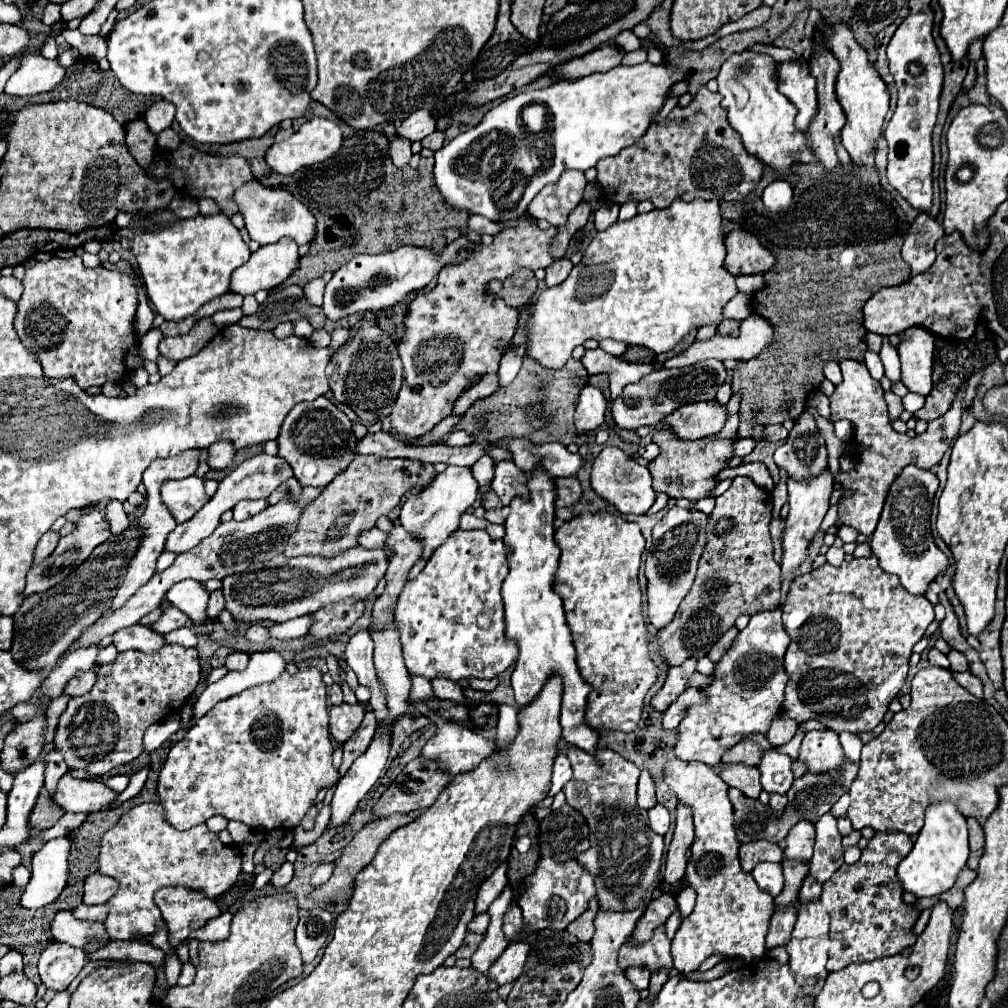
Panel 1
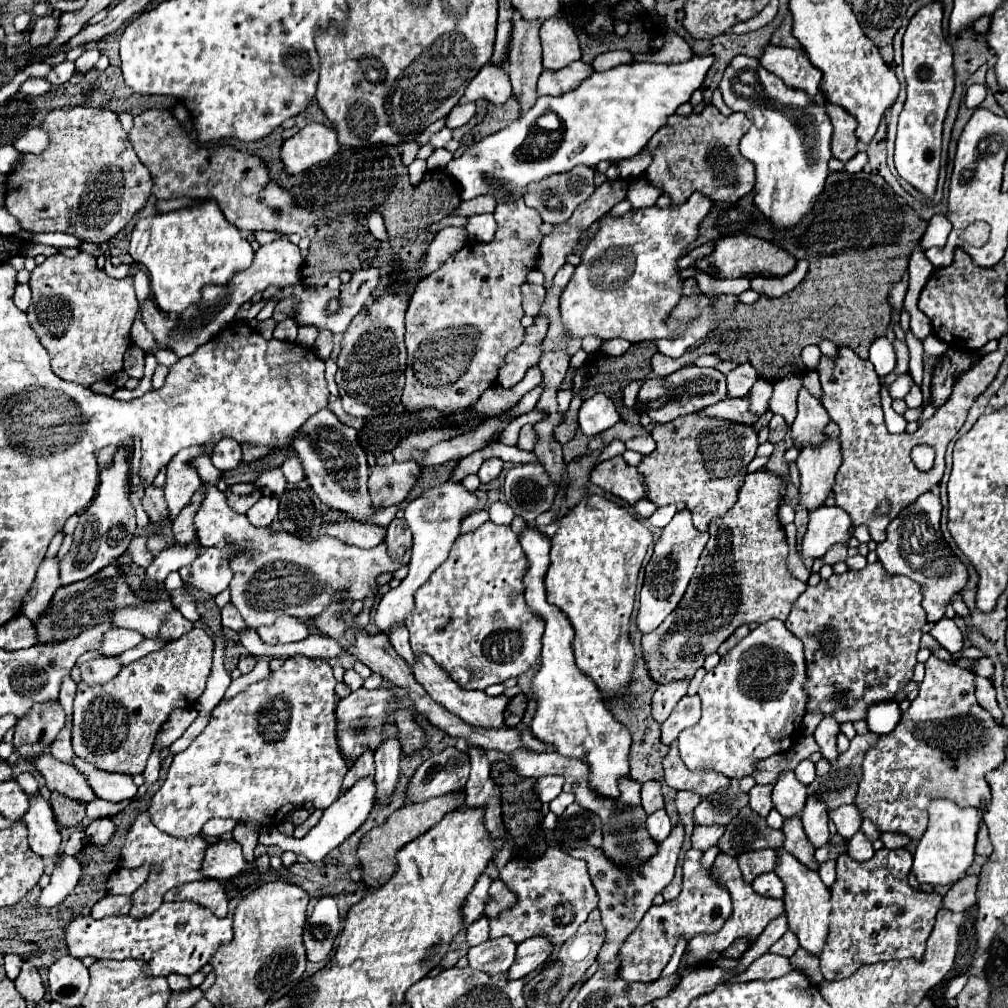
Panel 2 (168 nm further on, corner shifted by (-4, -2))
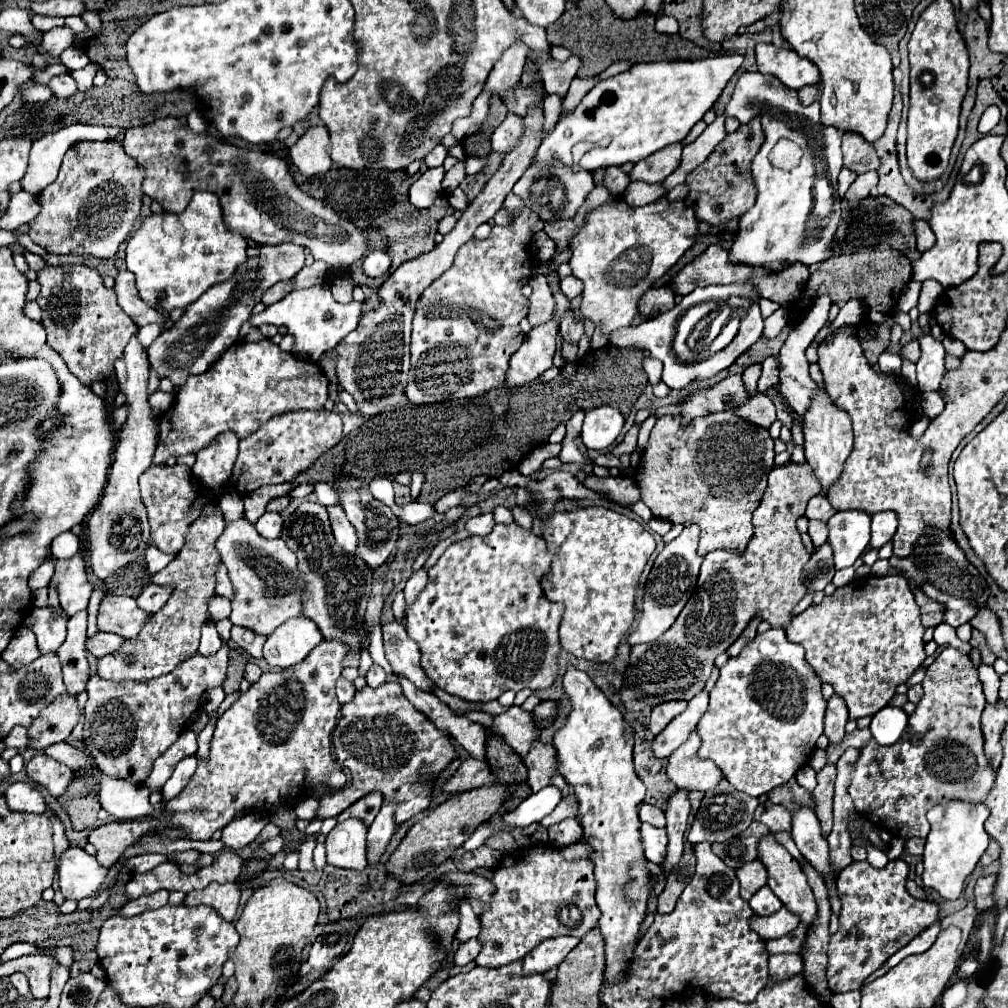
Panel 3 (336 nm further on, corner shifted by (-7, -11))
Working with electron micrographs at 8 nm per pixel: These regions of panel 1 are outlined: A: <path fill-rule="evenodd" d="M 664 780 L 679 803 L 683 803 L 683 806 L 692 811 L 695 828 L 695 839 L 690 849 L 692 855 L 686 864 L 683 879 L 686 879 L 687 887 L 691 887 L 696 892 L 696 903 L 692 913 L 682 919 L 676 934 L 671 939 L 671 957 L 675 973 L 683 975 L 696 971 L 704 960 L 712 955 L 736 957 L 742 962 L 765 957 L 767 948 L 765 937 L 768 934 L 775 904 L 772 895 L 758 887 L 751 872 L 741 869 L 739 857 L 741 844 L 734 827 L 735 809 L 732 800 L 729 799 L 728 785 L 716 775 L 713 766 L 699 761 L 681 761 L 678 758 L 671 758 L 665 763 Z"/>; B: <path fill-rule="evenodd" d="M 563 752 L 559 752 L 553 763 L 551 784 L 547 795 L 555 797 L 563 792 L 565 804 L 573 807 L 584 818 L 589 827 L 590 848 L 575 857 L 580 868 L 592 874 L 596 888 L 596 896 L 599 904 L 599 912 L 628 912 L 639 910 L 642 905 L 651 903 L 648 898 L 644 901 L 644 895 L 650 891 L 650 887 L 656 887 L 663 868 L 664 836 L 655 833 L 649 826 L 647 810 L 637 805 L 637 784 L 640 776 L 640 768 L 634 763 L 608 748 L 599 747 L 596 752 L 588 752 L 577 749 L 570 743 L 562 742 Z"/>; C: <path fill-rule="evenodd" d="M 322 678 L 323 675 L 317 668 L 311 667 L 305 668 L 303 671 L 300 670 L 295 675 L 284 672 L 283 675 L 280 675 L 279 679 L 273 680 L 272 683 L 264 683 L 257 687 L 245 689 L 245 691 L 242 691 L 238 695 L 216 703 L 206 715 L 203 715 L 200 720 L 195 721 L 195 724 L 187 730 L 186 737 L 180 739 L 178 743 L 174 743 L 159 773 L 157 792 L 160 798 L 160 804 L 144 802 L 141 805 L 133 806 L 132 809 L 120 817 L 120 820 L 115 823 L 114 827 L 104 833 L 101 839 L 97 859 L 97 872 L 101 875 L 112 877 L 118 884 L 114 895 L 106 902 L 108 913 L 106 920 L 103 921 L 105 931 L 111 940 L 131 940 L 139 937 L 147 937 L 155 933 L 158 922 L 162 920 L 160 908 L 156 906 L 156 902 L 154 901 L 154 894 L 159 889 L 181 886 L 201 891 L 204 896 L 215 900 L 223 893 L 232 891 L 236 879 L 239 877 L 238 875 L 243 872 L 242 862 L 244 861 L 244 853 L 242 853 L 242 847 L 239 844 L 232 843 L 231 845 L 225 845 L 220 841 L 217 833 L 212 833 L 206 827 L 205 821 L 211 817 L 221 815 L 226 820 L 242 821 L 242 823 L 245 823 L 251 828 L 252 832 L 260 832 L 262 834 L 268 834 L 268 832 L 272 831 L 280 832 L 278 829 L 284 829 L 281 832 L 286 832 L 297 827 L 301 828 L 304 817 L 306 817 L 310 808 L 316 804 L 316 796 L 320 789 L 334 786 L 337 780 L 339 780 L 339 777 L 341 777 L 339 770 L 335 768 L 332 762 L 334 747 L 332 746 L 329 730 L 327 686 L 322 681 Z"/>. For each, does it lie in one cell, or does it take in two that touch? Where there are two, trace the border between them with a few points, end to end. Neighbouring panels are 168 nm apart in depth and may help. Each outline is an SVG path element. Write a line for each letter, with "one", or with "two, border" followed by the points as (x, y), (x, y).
A: one
B: two, border (574, 748), (567, 754), (572, 776), (562, 788), (563, 791)
C: two, border (160, 803), (164, 810), (164, 817), (177, 828), (183, 830), (193, 824), (204, 823)

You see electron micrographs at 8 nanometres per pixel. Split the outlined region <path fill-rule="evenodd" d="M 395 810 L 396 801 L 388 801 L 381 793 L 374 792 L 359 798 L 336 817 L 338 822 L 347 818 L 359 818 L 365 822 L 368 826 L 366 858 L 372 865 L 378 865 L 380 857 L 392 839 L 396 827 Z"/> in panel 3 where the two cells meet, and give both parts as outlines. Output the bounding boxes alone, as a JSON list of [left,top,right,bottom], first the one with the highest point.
[[337,792,384,826],[366,799,396,865]]

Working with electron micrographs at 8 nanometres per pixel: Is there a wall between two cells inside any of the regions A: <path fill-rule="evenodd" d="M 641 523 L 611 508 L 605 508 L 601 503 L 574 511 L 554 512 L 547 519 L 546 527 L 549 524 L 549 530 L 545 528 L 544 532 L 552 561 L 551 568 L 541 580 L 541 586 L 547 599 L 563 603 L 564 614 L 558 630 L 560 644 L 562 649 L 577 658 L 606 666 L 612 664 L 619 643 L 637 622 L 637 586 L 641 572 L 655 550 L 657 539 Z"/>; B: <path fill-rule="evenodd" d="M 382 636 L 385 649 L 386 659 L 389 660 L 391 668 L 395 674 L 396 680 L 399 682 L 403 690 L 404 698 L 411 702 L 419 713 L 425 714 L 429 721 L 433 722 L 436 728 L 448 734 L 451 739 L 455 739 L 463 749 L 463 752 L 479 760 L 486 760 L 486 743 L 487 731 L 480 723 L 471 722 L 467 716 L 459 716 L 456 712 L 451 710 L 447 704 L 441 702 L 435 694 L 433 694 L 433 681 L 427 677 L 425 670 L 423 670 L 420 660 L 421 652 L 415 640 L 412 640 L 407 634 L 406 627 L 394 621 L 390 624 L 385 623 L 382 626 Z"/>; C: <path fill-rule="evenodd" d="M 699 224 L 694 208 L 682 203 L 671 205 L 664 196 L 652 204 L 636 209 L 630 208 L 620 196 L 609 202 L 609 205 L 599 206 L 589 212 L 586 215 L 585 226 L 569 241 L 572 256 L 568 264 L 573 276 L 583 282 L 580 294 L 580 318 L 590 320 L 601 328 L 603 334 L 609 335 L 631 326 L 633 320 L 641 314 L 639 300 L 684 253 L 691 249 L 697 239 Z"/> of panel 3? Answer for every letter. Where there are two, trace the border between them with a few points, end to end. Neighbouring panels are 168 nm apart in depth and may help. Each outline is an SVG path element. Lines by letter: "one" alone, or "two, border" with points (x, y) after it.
A: one
B: two, border (396, 678), (404, 676), (421, 689), (431, 692)
C: one

